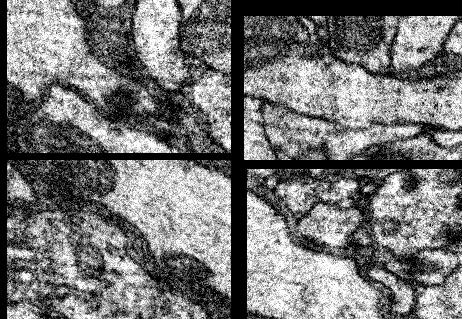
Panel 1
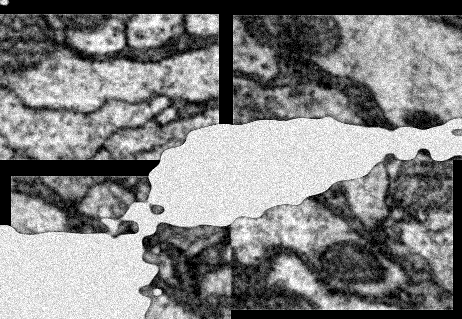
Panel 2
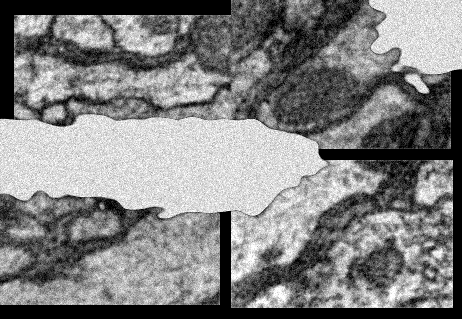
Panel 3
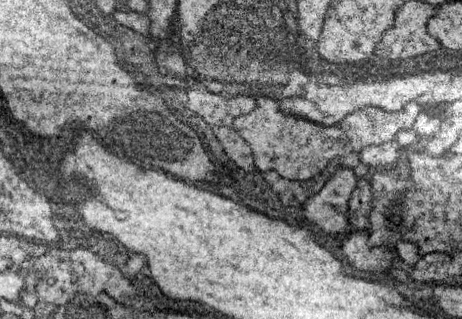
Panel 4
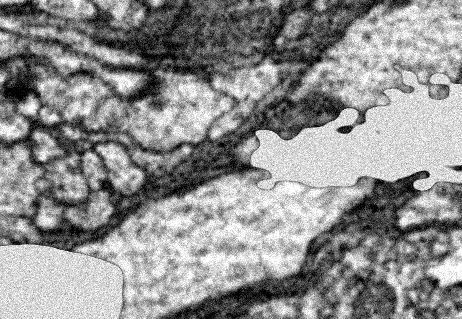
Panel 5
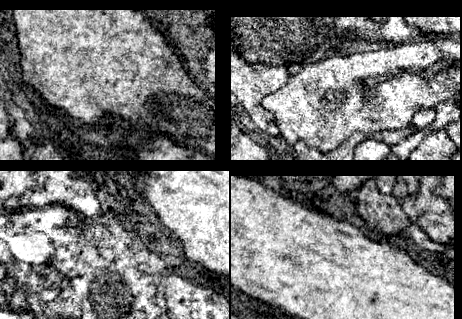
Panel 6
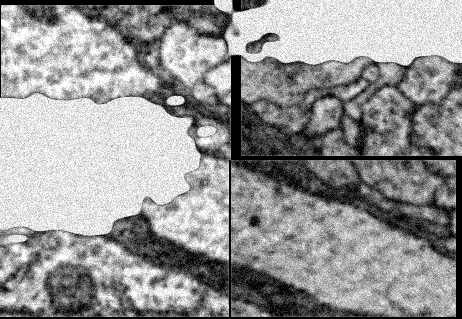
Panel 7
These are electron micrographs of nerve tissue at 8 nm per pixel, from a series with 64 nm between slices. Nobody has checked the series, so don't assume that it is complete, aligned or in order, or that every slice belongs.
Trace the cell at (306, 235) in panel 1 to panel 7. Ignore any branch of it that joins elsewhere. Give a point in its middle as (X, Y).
(327, 111)

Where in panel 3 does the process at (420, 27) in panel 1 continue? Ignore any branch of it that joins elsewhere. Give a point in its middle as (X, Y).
(77, 22)

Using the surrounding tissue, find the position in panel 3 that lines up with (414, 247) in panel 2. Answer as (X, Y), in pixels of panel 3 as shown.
(261, 79)

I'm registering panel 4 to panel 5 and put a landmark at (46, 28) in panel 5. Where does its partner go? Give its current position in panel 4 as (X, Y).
(425, 67)

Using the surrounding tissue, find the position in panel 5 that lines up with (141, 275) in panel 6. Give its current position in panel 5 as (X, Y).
(344, 290)

